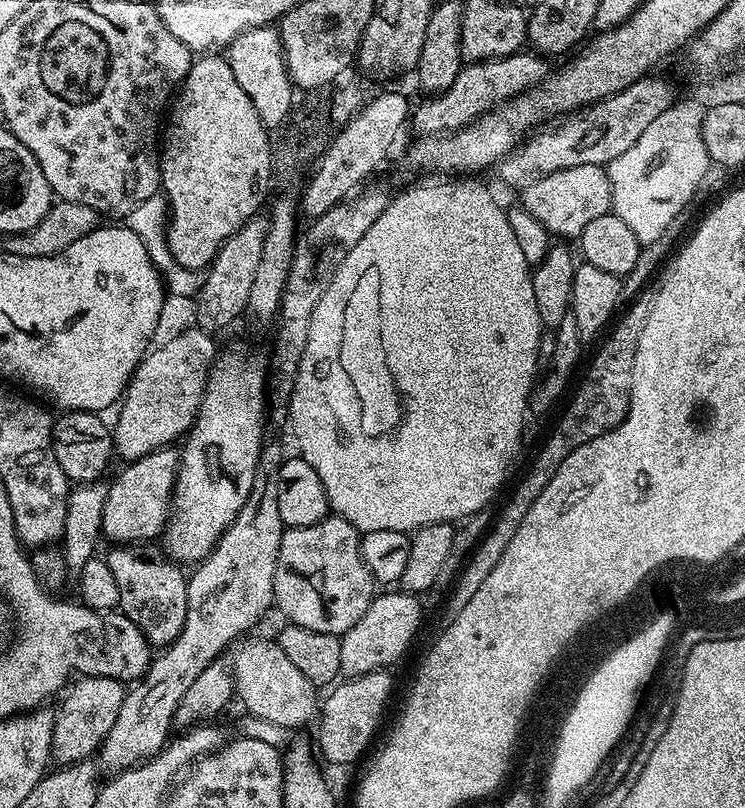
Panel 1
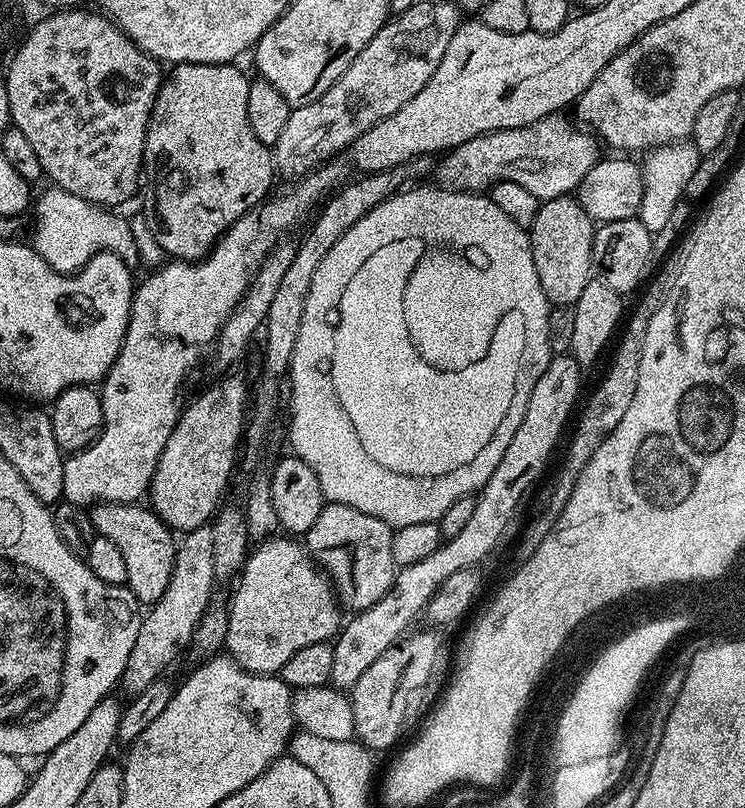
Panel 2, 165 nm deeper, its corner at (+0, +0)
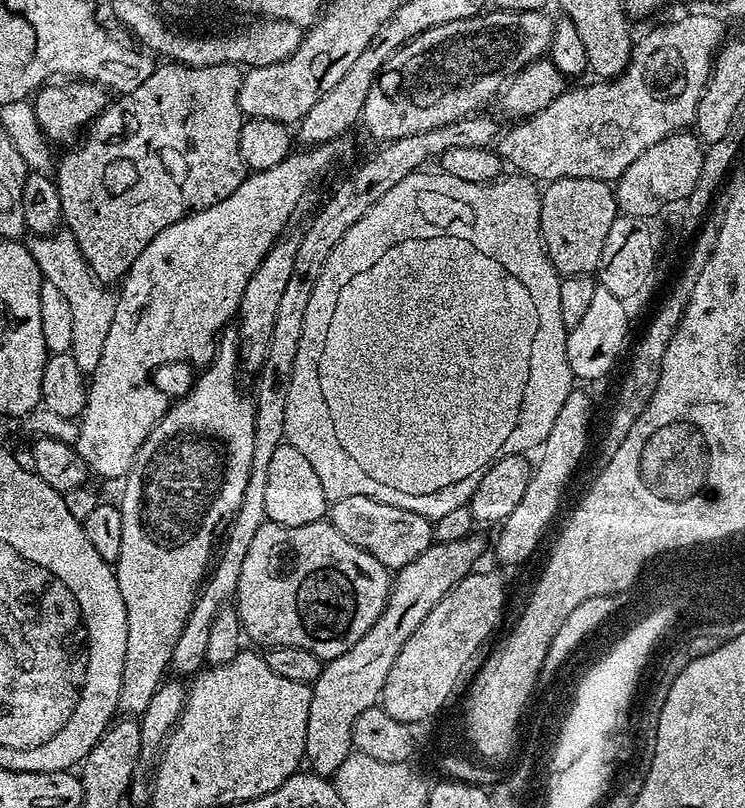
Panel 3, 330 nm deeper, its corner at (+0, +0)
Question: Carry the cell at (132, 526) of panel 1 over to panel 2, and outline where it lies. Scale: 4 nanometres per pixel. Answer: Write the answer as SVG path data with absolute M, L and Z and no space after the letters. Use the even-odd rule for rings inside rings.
M232 374L221 375L224 377L217 384L210 385L197 400L192 400L189 404L187 401L170 438L166 438L166 446L152 475L150 507L169 528L180 534L205 527L216 516L222 504L220 499L228 488L228 479L236 468L236 456L238 460L242 448L246 413L250 408L250 384L240 376L228 375Z

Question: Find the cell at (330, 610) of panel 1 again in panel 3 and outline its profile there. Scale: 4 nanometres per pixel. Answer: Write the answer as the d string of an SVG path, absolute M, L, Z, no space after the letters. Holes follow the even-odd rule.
M362 494L331 501L330 523L334 526L334 530L338 530L338 534L342 534L342 538L366 550L366 554L382 562L382 566L386 566L389 570L405 568L410 562L414 562L414 558L418 558L418 554L425 552L434 543L433 521L427 520L422 514L414 514L398 506L383 504Z

